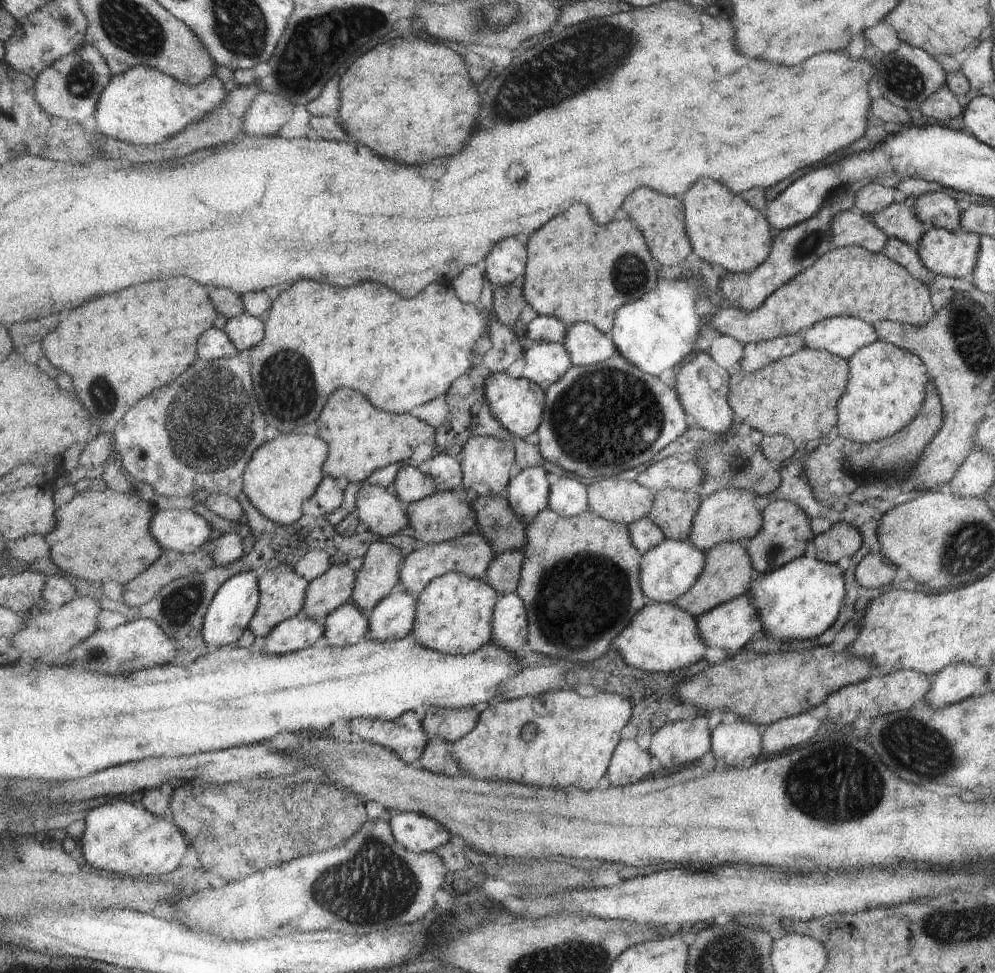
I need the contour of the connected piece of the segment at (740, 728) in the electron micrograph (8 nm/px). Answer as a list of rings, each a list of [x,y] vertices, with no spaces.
[[[737,719],[731,724],[719,723],[712,733],[711,754],[718,765],[740,766],[742,760],[761,753],[761,734],[758,725],[749,720]]]

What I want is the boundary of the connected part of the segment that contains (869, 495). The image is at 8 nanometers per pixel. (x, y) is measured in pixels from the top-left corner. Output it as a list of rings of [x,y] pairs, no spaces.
[[[931,382],[925,384],[924,392],[920,412],[891,437],[859,444],[837,436],[832,442],[821,443],[801,462],[813,498],[821,506],[832,508],[835,504],[863,504],[868,500],[882,500],[881,494],[887,488],[906,489],[905,480],[913,472],[915,462],[919,460],[921,452],[925,452],[929,440],[937,436],[943,420],[941,402]]]

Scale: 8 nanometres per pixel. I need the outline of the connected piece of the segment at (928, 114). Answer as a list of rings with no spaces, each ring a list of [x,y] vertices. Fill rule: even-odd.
[[[945,86],[939,87],[933,94],[930,94],[917,110],[927,121],[947,123],[962,112],[963,107],[959,105],[954,94]]]

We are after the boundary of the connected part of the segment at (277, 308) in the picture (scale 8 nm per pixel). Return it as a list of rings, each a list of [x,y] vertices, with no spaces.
[[[301,280],[273,302],[269,320],[265,322],[265,340],[247,353],[261,408],[265,408],[271,426],[279,428],[283,434],[296,433],[299,426],[319,420],[319,414],[327,404],[327,398],[321,396],[329,396],[335,390],[349,386],[369,396],[381,410],[409,414],[413,408],[447,394],[459,376],[475,369],[471,360],[475,344],[485,336],[489,338],[489,318],[485,318],[481,311],[476,305],[461,301],[452,286],[441,284],[431,284],[417,298],[405,300],[377,282],[335,288],[313,280]]]

